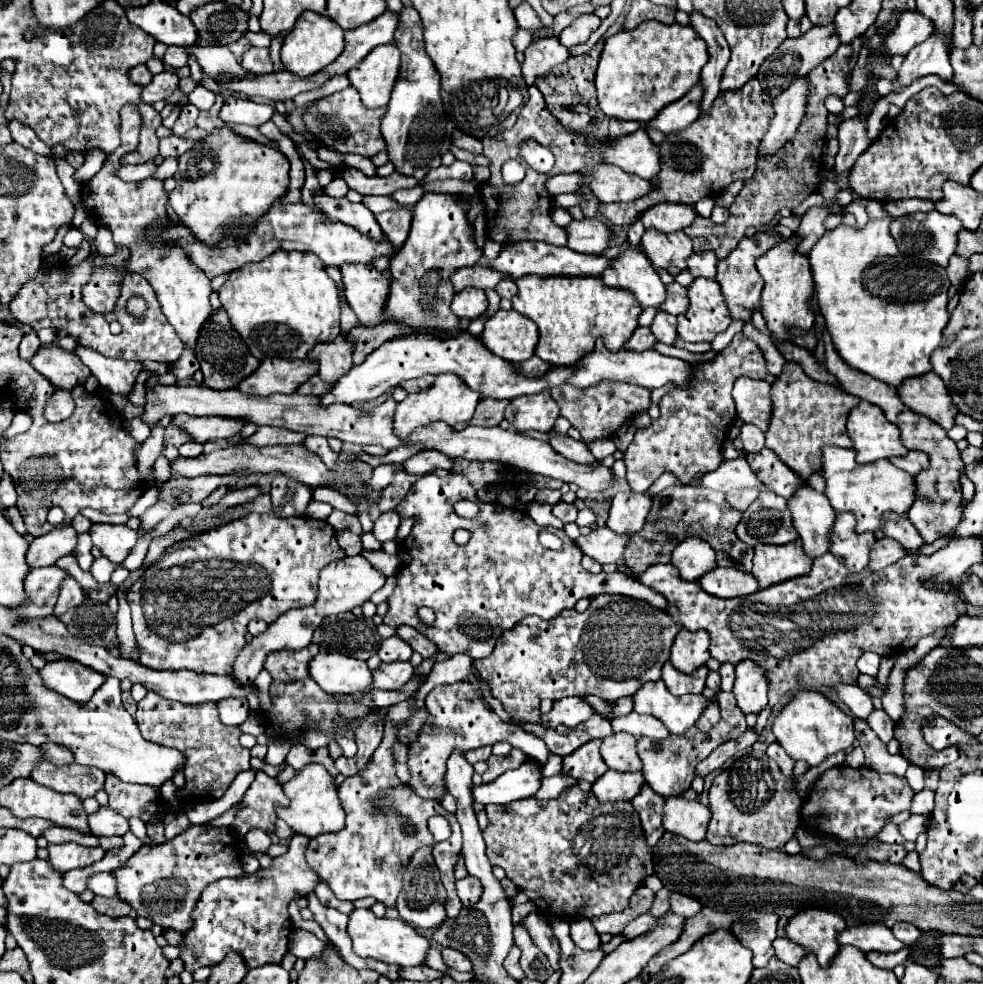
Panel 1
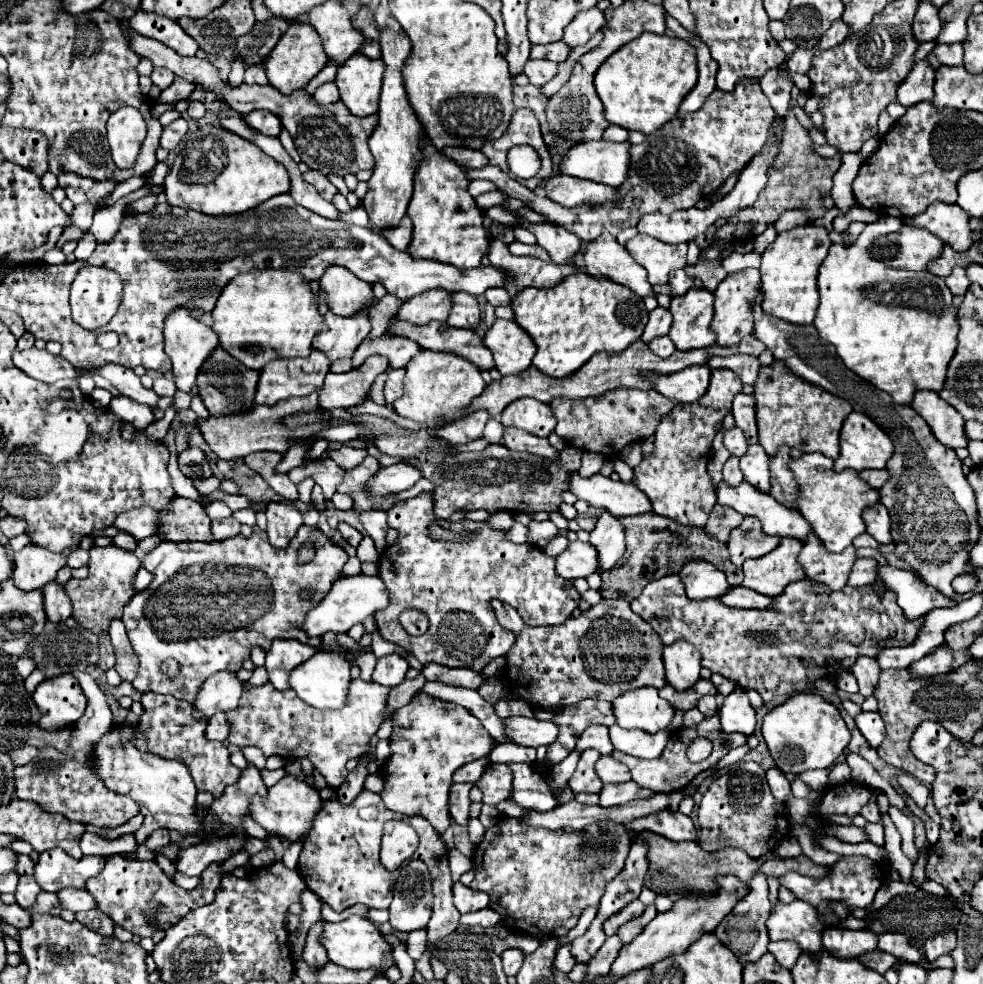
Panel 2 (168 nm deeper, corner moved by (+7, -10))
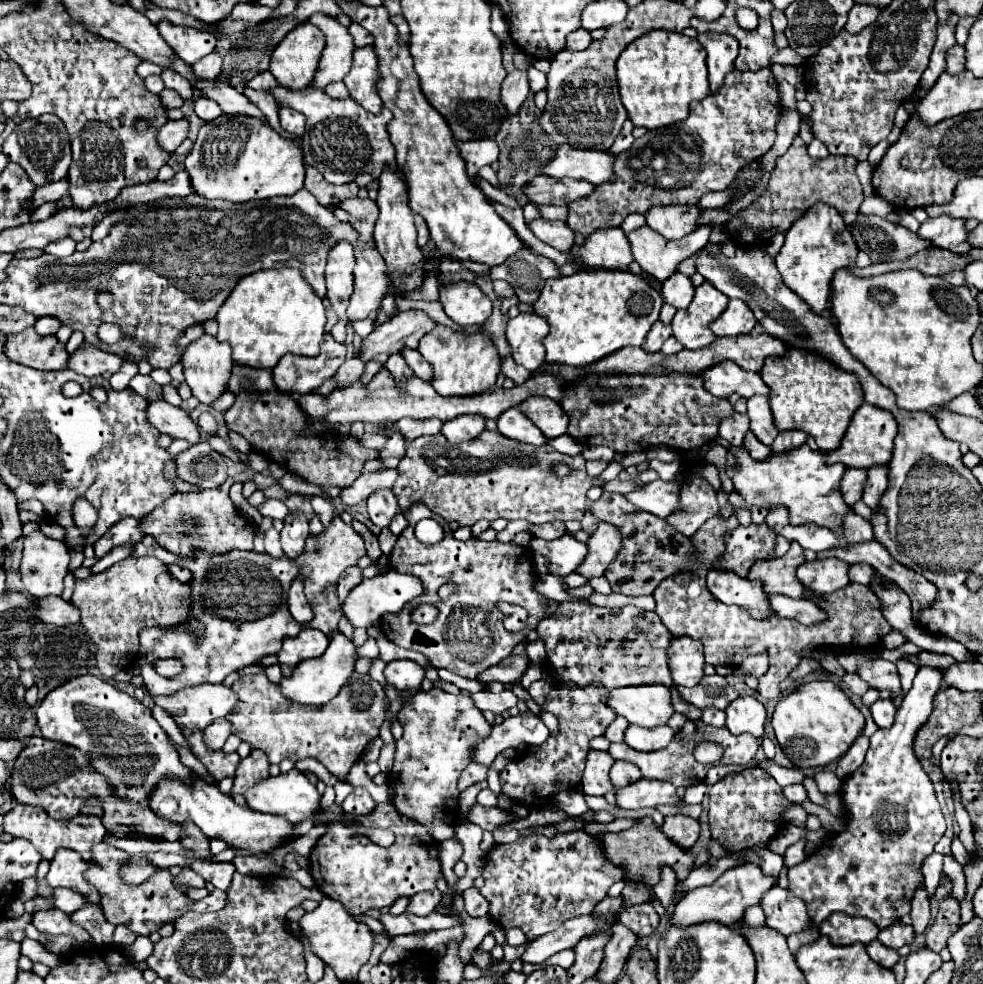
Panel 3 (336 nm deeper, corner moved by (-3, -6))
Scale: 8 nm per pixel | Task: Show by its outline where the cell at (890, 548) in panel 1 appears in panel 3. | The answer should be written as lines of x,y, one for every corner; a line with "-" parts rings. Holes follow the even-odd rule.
853,564
853,566
849,568
849,578
851,578
851,582
869,584
873,576
875,576
875,570
873,570
873,566
869,566
869,564

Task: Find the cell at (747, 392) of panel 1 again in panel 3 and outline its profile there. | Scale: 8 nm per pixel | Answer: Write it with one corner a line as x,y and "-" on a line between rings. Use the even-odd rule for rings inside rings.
751,396
747,400
747,416
751,420
751,432
763,442
771,444
773,438
779,434
773,424
771,408
769,408
769,398
767,396

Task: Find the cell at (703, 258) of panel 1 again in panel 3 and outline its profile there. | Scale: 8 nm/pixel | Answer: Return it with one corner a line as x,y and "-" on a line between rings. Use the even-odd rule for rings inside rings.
677,272
675,276
671,276
663,282
661,294
663,294
663,302
673,304
675,308
687,308
693,300
695,286
687,274

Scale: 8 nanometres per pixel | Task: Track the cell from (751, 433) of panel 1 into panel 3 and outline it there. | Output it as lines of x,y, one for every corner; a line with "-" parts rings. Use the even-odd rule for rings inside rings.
733,414
723,418
719,424
719,436
727,440
731,446
743,446
743,438
749,432
749,418
747,414

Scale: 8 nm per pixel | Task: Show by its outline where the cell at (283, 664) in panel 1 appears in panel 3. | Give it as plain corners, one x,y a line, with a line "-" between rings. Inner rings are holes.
303,628
297,636
283,638
283,648
277,654
283,676
289,676
301,660
321,656
327,644
329,638
321,630
313,630
313,628

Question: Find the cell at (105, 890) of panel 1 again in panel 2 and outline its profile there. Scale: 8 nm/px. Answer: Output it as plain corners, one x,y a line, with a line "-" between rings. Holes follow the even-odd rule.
63,888
61,892
57,892
57,898
61,902
61,906
65,910
71,912
79,912
79,910
93,910
93,896
89,896
89,892
85,890
77,890
77,888

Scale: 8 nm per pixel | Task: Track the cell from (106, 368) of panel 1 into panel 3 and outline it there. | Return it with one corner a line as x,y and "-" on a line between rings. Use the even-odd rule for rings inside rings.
157,400
147,406
147,420
161,434
171,434
173,438
183,438
191,444
201,442
197,424
187,416
187,412
183,412
173,404
167,404
165,400

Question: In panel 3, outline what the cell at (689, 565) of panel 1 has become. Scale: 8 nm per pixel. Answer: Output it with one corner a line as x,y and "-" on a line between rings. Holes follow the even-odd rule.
711,568
711,572
707,572
707,588
719,602
741,606
749,610
755,618
765,618
773,614
761,582
753,582
735,576
733,572
719,572
719,568

